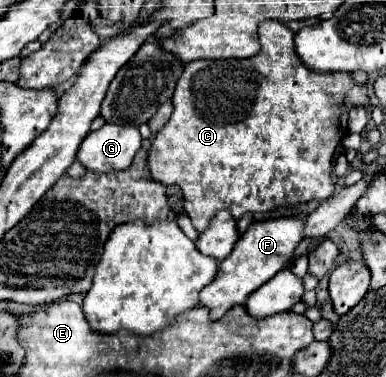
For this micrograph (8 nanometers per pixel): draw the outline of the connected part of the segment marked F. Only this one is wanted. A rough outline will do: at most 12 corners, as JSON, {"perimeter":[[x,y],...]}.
{"perimeter":[[305,216],[253,222],[199,294],[219,320],[283,270]]}

